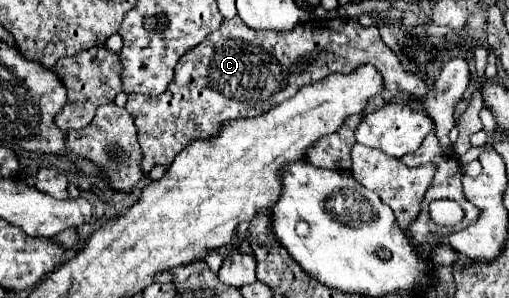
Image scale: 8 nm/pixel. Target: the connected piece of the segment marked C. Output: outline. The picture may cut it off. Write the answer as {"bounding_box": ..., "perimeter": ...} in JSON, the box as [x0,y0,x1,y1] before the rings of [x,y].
{"bounding_box":[127,16,431,172],"perimeter":[[[239,16],[223,18],[223,24],[215,32],[211,32],[201,44],[197,44],[195,48],[187,50],[181,56],[181,60],[175,66],[175,78],[163,94],[159,94],[159,96],[129,94],[127,110],[135,118],[139,144],[143,150],[143,168],[145,168],[145,172],[151,172],[151,168],[155,164],[169,166],[171,160],[177,156],[177,152],[183,150],[191,140],[197,140],[197,138],[205,140],[205,138],[215,136],[221,122],[235,120],[235,118],[259,116],[259,114],[275,108],[279,102],[293,98],[299,92],[299,88],[303,88],[305,84],[317,82],[323,76],[333,74],[333,72],[347,74],[347,72],[355,70],[359,64],[367,64],[367,62],[371,62],[383,74],[383,80],[385,80],[383,96],[375,96],[375,100],[371,100],[371,104],[367,106],[365,112],[361,112],[359,116],[351,116],[351,120],[343,122],[339,132],[333,132],[333,136],[325,136],[325,140],[319,140],[319,144],[315,144],[315,148],[309,152],[307,160],[317,168],[349,170],[351,168],[349,152],[351,152],[351,146],[355,144],[353,132],[355,132],[359,120],[365,114],[373,112],[375,108],[383,106],[387,100],[395,98],[399,94],[399,90],[409,92],[413,96],[427,96],[427,92],[431,92],[431,86],[425,84],[419,76],[403,70],[395,52],[383,42],[377,26],[361,26],[357,18],[343,18],[343,16],[313,18],[309,22],[297,24],[295,30],[287,32],[287,36],[279,36],[279,32],[255,32],[255,30],[247,28],[243,24],[243,20],[239,20]]]}

